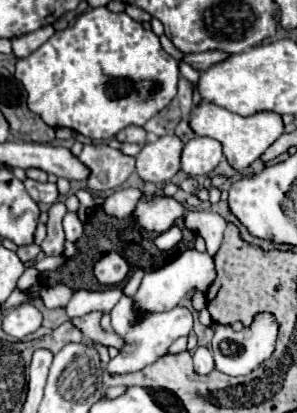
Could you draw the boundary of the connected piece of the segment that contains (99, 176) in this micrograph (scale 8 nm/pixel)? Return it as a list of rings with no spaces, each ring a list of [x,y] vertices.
[[[86,144],[80,160],[92,168],[92,176],[86,182],[92,192],[108,192],[118,188],[134,172],[134,156],[126,156],[108,144]]]

